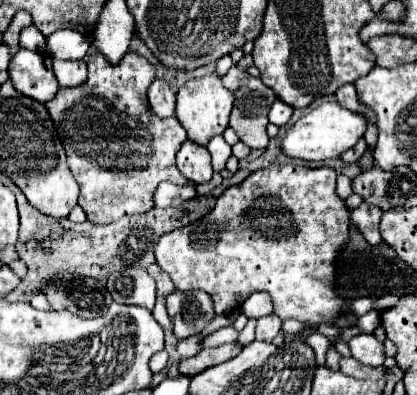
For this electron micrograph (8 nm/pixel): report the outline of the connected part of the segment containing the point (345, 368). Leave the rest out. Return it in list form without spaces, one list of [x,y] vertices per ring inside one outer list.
[[[341,355],[339,369],[341,369],[341,373],[355,377],[355,379],[379,379],[379,377],[383,377],[385,367],[367,367],[367,365],[361,365],[359,361],[353,361],[353,357]]]

